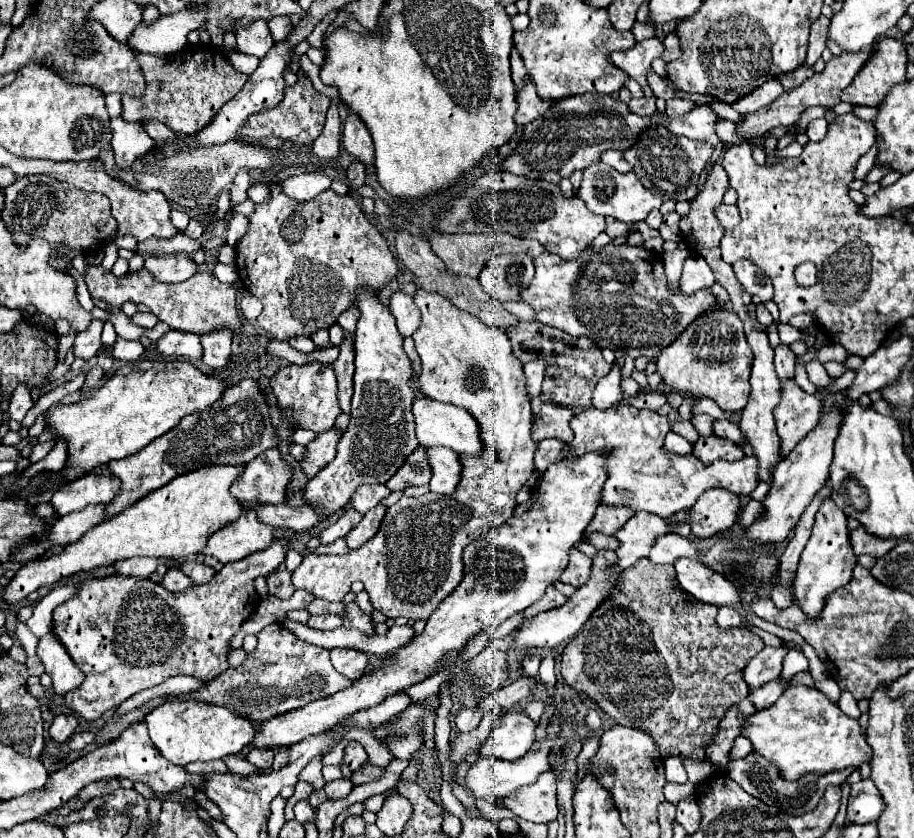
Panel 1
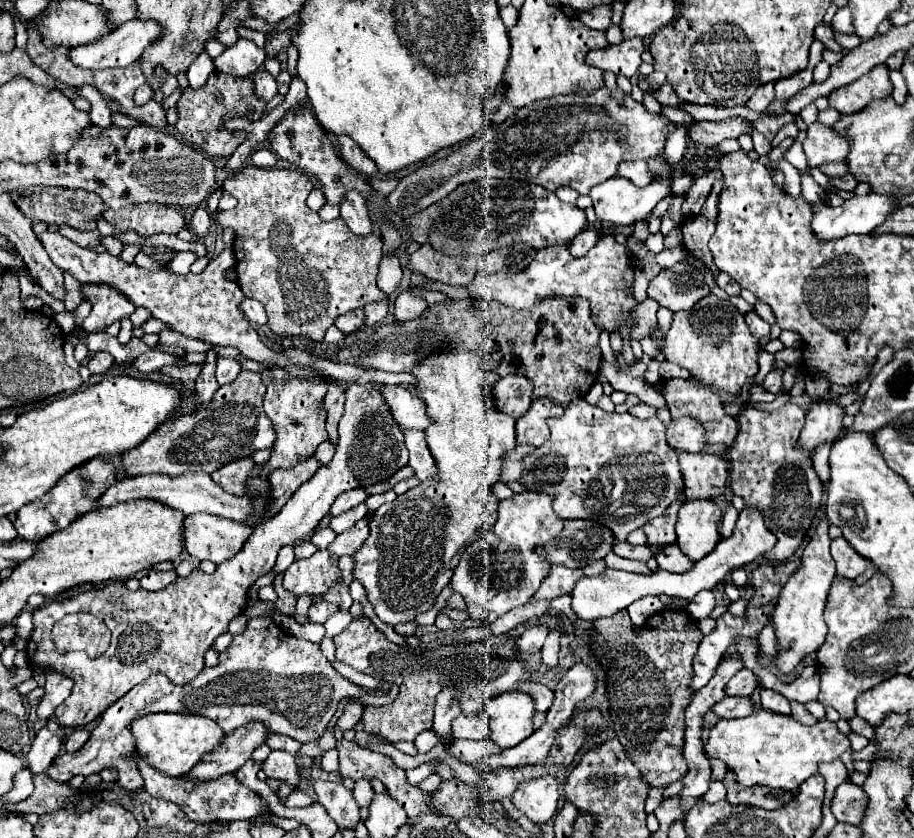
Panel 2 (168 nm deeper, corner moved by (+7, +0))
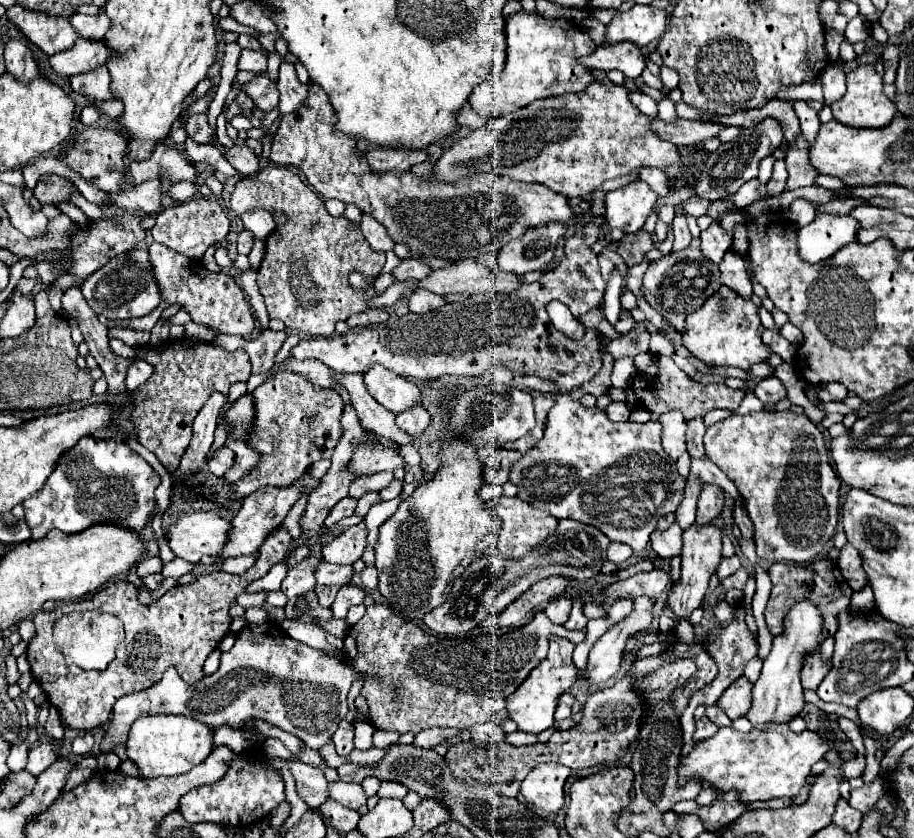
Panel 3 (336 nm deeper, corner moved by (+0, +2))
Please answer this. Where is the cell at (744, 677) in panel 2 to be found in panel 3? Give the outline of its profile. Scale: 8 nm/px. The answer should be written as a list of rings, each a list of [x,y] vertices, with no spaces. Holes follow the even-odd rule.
[[[740,677],[738,681],[734,681],[734,685],[730,685],[722,693],[716,705],[730,719],[738,719],[738,717],[744,717],[746,711],[750,709],[750,697],[752,697],[752,683],[746,677]]]

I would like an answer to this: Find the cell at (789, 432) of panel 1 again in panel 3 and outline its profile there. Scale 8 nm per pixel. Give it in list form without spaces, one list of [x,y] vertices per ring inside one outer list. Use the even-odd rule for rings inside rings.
[[[756,411],[750,415],[732,415],[712,427],[708,427],[706,435],[704,435],[704,445],[706,445],[706,453],[708,457],[728,475],[730,481],[734,481],[736,489],[740,491],[740,495],[744,497],[744,507],[748,517],[754,523],[754,543],[756,543],[756,553],[760,559],[764,561],[796,561],[796,563],[806,563],[806,561],[814,561],[818,559],[824,549],[828,547],[828,541],[836,535],[836,525],[838,525],[838,515],[840,515],[840,479],[836,477],[836,471],[830,465],[830,455],[828,449],[824,445],[824,435],[822,431],[802,413],[796,415],[792,411],[774,411],[774,413],[766,413],[766,411]]]

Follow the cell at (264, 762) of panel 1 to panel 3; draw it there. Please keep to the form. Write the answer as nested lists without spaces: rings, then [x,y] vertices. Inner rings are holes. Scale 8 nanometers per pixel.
[[[300,759],[288,763],[294,779],[298,795],[308,803],[310,809],[318,809],[330,795],[328,795],[328,779],[318,767],[304,765]]]

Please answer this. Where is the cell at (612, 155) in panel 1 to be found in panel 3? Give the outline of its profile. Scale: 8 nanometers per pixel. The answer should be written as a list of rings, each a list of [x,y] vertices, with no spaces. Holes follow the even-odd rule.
[[[642,167],[640,171],[640,179],[646,181],[660,197],[664,197],[668,193],[668,179],[660,169],[650,169],[650,167]]]

